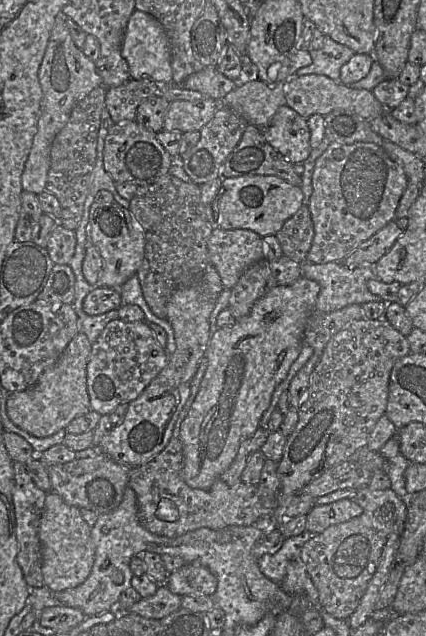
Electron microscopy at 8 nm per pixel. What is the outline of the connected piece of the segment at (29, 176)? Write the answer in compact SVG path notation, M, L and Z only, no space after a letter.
M62 17L56 19L51 31L39 67L38 79L42 91L40 117L37 132L21 176L23 191L36 195L46 191L46 181L51 163L50 152L55 137L68 122L74 106L96 87L103 85L103 80L96 71L95 62L87 58L75 46Z

